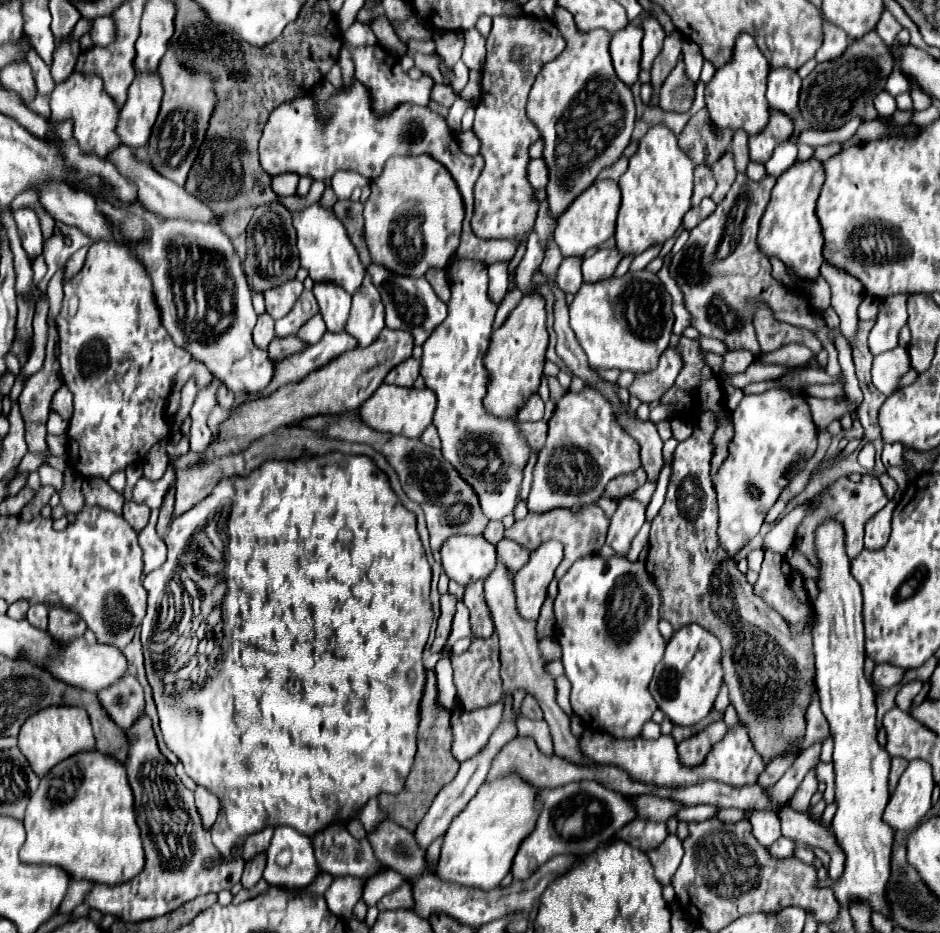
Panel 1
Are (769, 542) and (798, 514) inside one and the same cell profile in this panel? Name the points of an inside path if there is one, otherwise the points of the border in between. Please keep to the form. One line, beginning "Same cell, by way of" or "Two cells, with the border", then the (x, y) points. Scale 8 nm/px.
Same cell, by way of (784, 530)

